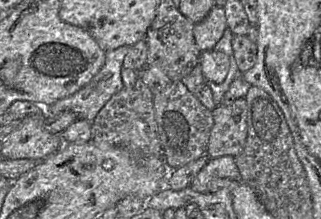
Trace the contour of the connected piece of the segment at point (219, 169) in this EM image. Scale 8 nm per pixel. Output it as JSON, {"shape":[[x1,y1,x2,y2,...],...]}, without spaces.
{"shape":[[233,156,210,158,192,181,191,189,200,193,209,193,208,183,213,179,228,178,241,181,239,169]]}

